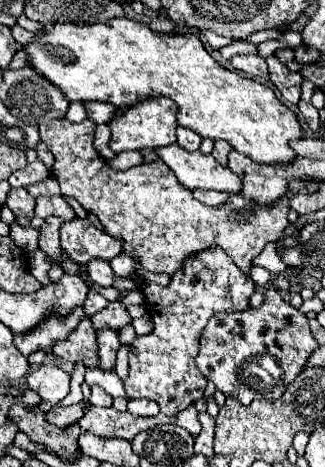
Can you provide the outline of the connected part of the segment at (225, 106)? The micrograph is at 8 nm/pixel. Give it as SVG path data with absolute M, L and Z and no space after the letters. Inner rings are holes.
M113 18L105 24L93 26L45 26L45 32L41 32L33 44L25 44L23 50L27 52L31 66L37 68L37 72L41 72L53 86L57 86L69 98L69 102L97 100L109 102L117 108L129 108L131 104L139 104L147 98L167 96L179 106L177 122L185 128L191 128L201 138L225 140L233 146L233 150L249 156L257 164L293 164L297 158L297 152L289 146L291 140L303 138L303 128L297 120L297 114L281 104L267 84L243 78L215 62L195 34L155 34L145 24L135 20Z

